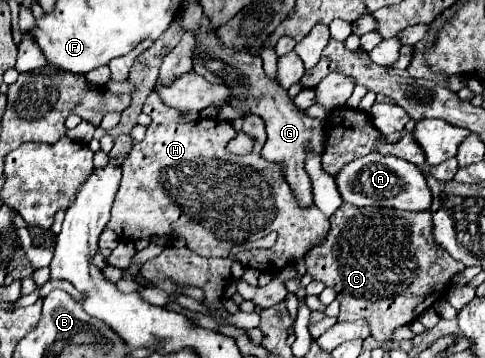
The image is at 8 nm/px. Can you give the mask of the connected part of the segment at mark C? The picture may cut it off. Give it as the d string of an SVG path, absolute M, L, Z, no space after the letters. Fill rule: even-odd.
M342 204L336 214L330 216L328 238L306 254L308 274L314 280L324 282L336 290L340 300L338 322L366 320L370 334L380 342L390 342L396 328L406 326L420 318L436 300L446 294L450 280L464 270L464 264L456 262L436 240L432 238L432 216L430 212L408 212L392 208L358 208Z

